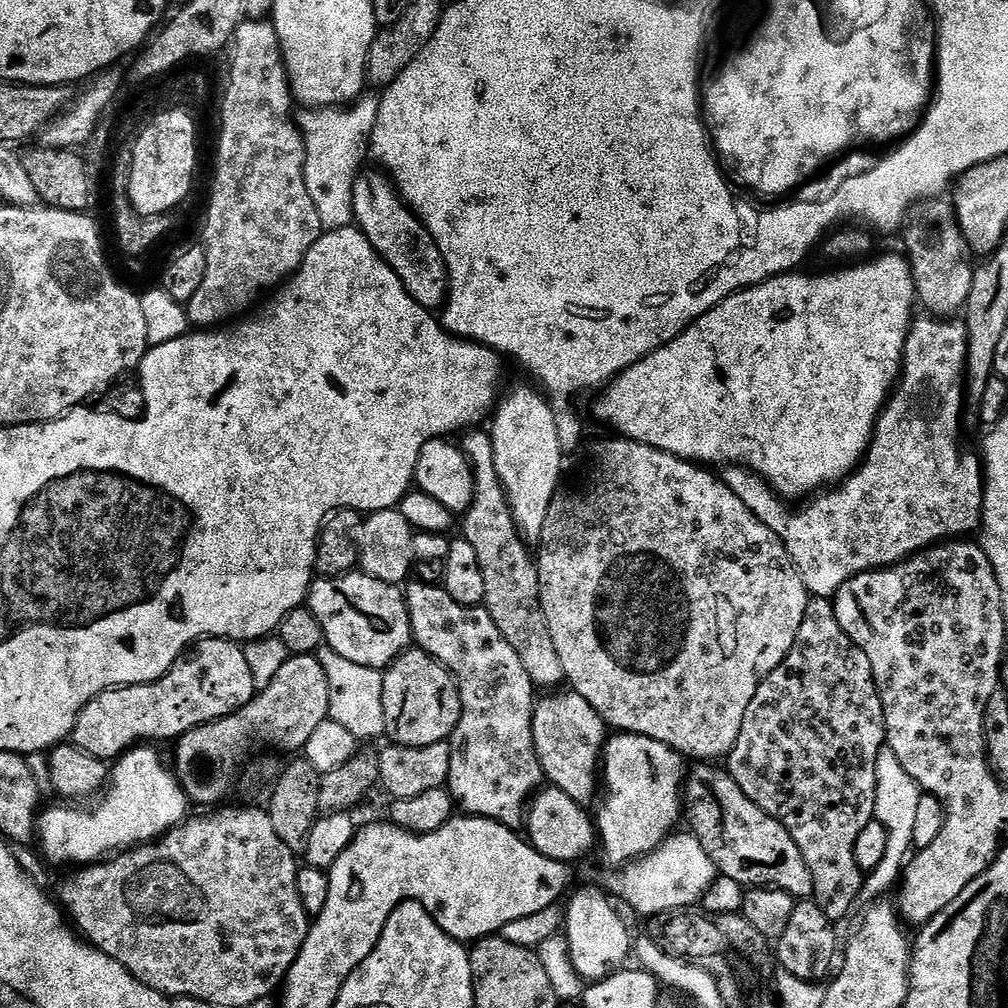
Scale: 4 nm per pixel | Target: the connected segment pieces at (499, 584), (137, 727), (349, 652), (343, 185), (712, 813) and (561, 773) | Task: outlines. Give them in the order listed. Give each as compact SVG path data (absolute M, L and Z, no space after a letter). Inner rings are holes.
M472 430L463 437L465 456L472 463L474 474L474 498L467 512L463 513L464 532L462 538L474 546L478 554L478 566L482 566L482 579L486 581L483 607L487 608L494 626L502 630L502 638L514 646L514 654L522 658L526 674L530 674L533 685L540 690L552 690L565 683L562 658L554 650L554 638L550 638L550 626L540 597L540 572L529 545L518 534L510 510L508 495L494 466L494 446L491 435L484 430Z
M205 638L191 650L185 651L176 661L176 665L162 678L149 684L128 684L125 688L112 688L98 694L78 714L70 740L77 748L89 752L94 758L112 762L123 756L129 748L145 742L175 742L198 726L226 718L240 708L247 708L257 694L258 689L250 675L250 665L246 662L243 647L237 641L227 638Z
M353 570L344 576L313 579L306 607L322 626L325 645L359 666L384 670L413 647L412 623L405 593L364 572Z
M361 98L351 106L312 108L304 116L304 177L306 190L314 198L318 218L325 230L347 228L353 223L354 182L362 171L364 156L369 155L374 126L378 122L379 99Z
M708 762L697 763L695 767L684 781L682 812L686 820L688 816L687 827L692 835L702 842L706 854L716 864L717 873L748 890L781 888L793 898L811 897L810 870L788 828L746 798L742 786L723 767Z
M564 690L541 695L544 697L535 701L532 710L534 750L545 781L551 787L562 790L562 794L570 794L574 802L588 806L602 780L602 753L610 739L610 728L598 710L582 698L582 694L571 690L560 691Z

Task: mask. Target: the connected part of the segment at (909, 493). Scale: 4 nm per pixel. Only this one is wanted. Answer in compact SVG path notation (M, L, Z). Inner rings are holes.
M922 316L921 320L920 317L913 319L912 329L908 331L900 378L876 421L868 455L847 480L809 499L805 503L809 504L799 512L752 469L743 466L723 469L724 483L782 541L813 597L835 597L836 591L858 574L873 572L875 568L891 568L934 544L968 538L971 532L981 531L985 486L982 460L977 453L975 456L960 449L960 419L966 413L968 327L956 318Z

